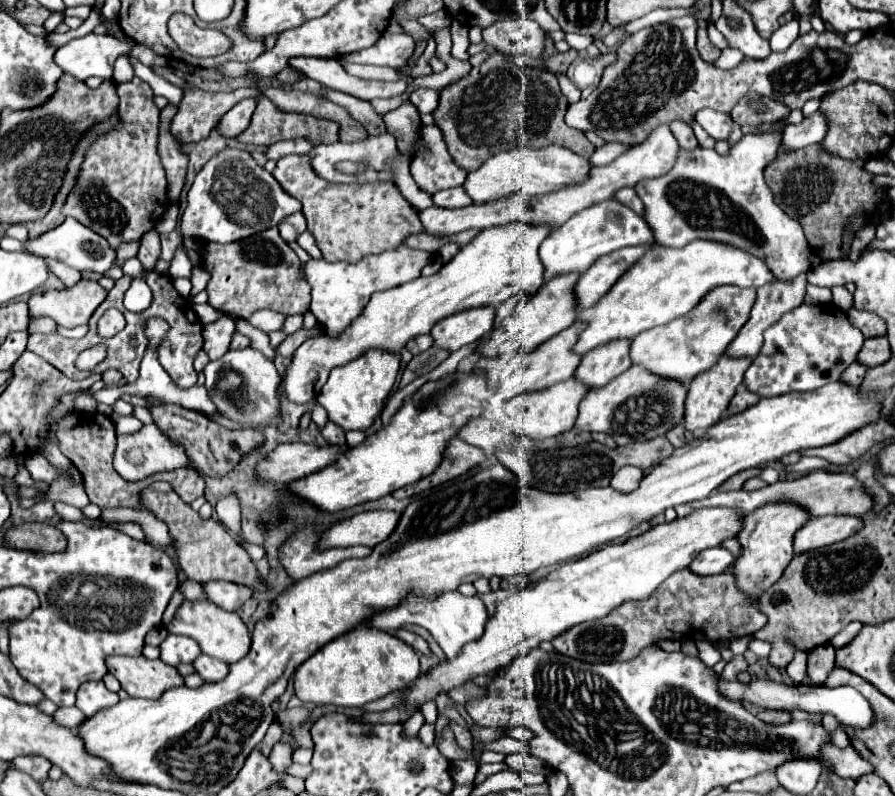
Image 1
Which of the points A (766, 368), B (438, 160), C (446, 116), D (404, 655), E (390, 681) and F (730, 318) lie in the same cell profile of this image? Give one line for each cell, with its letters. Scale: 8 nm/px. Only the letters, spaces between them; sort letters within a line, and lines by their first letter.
A
B
C
D E
F

